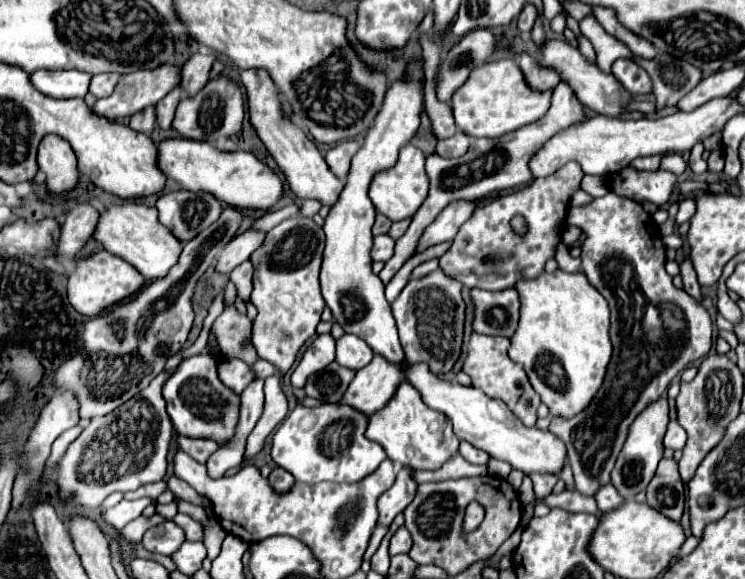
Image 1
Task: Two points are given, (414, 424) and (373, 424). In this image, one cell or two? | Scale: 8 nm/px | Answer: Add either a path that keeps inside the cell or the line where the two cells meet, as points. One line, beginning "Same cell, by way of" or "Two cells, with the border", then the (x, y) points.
Same cell, by way of (383, 431)

